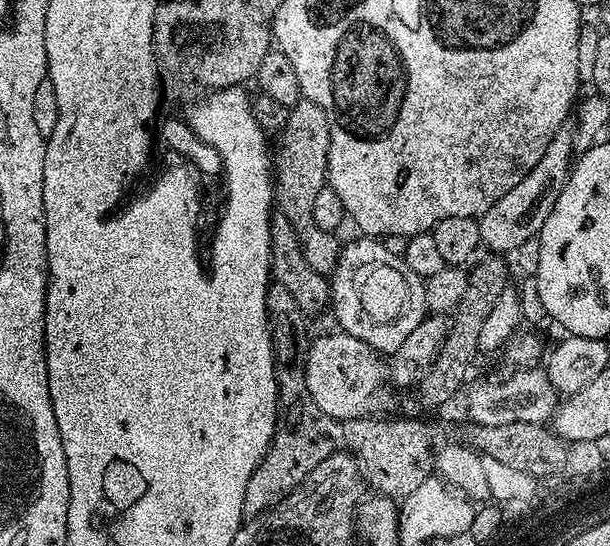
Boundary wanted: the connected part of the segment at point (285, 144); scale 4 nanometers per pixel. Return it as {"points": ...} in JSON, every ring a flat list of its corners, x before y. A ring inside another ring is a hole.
{"points":[[302,98,296,107,290,108,288,113,288,121,277,133,276,141,273,143,273,203,277,208,278,214,284,215,289,221,289,225,297,233,299,244,301,245,301,253,305,253,305,261,309,261,312,269,317,269,317,273,321,273,324,277,330,276,334,271,339,253,341,250,340,240,335,240,336,236,330,231,322,231,317,225,317,221,313,221,313,201,317,198,317,193,321,193,321,189,328,186,327,181,327,162,329,161,329,121,325,117,325,113,321,109,321,105,317,105,313,101]]}

